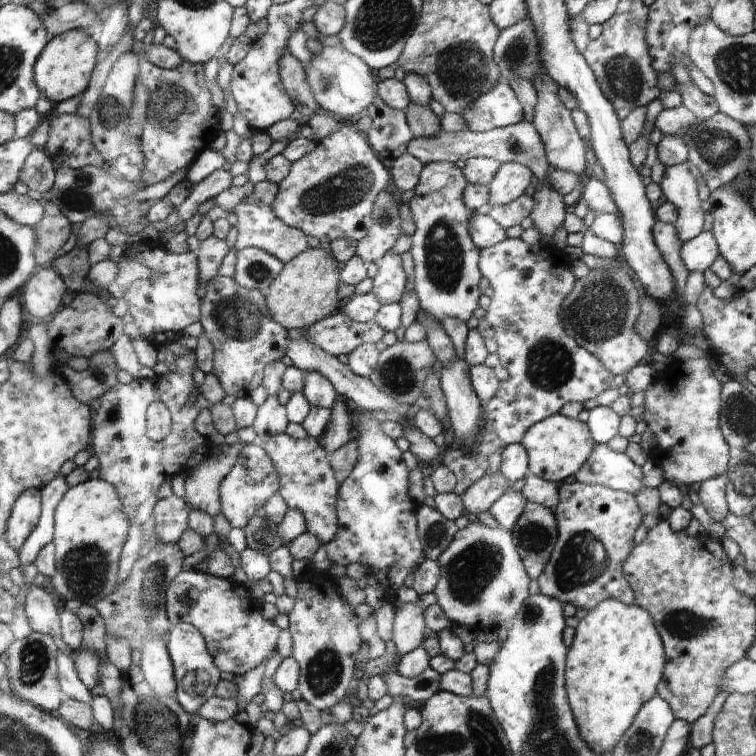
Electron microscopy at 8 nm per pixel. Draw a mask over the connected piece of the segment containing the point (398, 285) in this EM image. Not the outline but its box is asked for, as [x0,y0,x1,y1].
[371,250,407,305]

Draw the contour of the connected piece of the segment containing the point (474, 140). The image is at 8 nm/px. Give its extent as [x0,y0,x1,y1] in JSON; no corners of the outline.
[407,121,552,193]

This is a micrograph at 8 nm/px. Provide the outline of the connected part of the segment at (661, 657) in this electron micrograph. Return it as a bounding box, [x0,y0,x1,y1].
[566,598,665,755]

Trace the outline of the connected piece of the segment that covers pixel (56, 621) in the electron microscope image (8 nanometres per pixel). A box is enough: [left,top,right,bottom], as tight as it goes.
[26,582,63,636]

